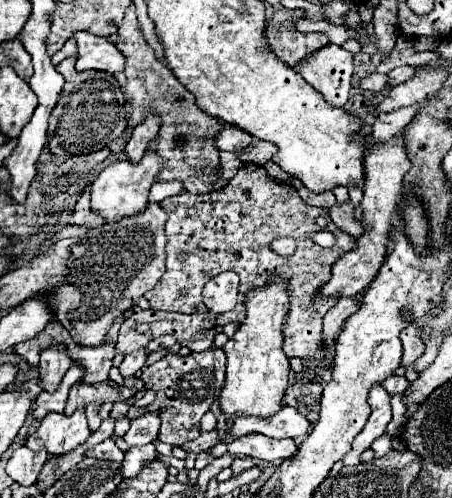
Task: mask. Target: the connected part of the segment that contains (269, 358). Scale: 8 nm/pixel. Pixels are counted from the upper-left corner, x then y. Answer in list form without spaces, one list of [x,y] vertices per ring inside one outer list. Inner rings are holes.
[[[272,275],[262,287],[246,293],[246,319],[240,329],[224,345],[226,351],[226,385],[220,393],[220,407],[226,415],[260,415],[268,417],[280,411],[280,401],[290,381],[290,363],[282,349],[284,325],[290,311],[290,281],[282,275]]]

